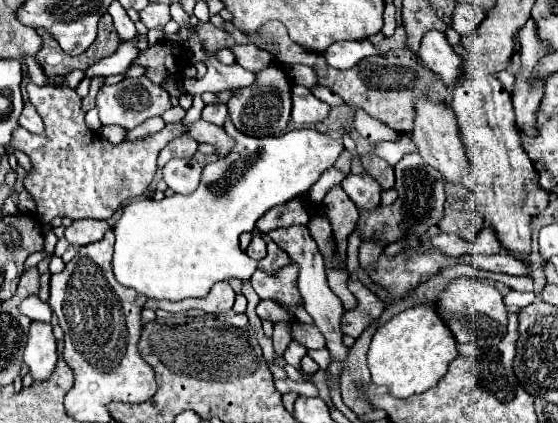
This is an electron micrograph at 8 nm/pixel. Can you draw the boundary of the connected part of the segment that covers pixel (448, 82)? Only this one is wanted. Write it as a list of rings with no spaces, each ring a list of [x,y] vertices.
[[[441,31],[425,33],[421,47],[419,47],[419,59],[445,83],[447,89],[451,89],[457,83],[457,79],[461,75],[463,61],[449,47],[445,33],[441,33]]]

